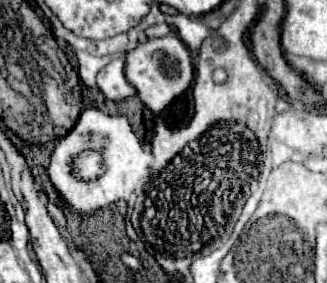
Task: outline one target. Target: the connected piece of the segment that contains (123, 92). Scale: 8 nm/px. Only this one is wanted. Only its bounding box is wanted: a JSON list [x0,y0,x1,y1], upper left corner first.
[96,57,136,101]

